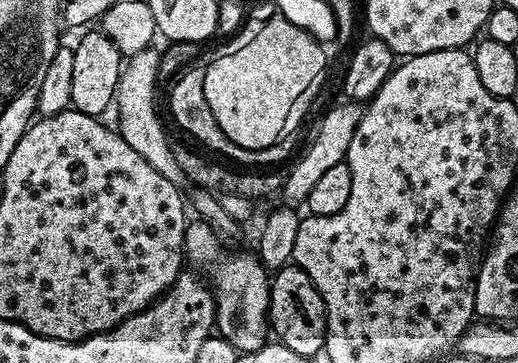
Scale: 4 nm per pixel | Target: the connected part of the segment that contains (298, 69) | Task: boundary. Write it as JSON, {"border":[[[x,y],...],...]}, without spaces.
{"border":[[[275,16],[249,42],[207,63],[206,104],[210,104],[214,120],[218,120],[218,128],[234,144],[247,150],[261,150],[279,141],[296,102],[328,66],[324,50],[327,49],[310,32]]]}

